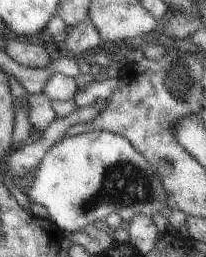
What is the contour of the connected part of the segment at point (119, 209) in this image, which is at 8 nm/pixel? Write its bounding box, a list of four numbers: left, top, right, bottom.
[26,130,190,238]

